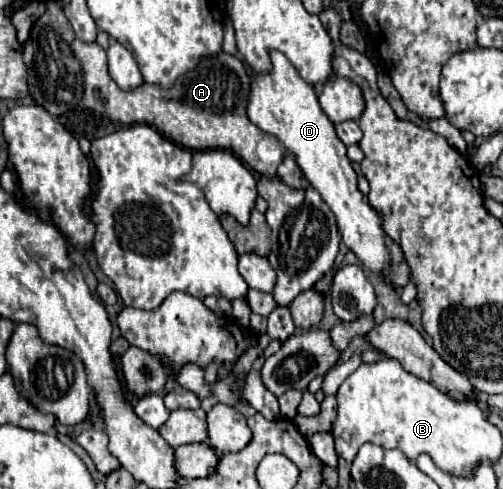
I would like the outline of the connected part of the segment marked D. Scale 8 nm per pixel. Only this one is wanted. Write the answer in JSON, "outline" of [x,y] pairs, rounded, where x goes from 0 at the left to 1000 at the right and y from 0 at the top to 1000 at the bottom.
{"outline":[[[541,100],[533,104],[533,112],[541,141],[529,149],[509,149],[497,170],[489,215],[493,243],[521,268],[553,280],[565,292],[569,309],[588,321],[604,362],[640,399],[644,415],[668,440],[680,493],[736,554],[755,562],[755,554],[775,534],[763,497],[767,481],[755,456],[759,448],[732,415],[724,415],[724,403],[708,382],[708,354],[688,321],[688,297],[672,288],[660,247],[636,223],[624,178],[616,178],[616,170],[596,157],[588,137],[557,104]]]}

